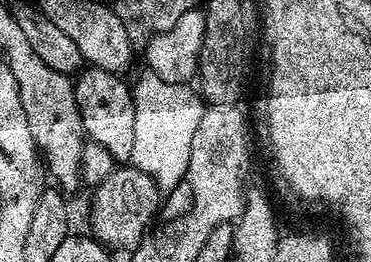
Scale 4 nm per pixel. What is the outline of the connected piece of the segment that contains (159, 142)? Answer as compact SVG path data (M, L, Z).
M148 71L142 73L131 85L135 103L135 147L131 151L131 165L151 175L158 189L168 191L185 181L187 163L191 159L191 139L206 106L196 88L167 83Z

